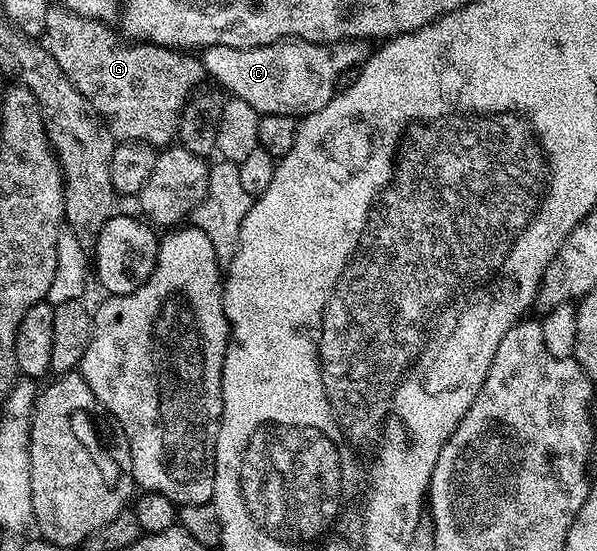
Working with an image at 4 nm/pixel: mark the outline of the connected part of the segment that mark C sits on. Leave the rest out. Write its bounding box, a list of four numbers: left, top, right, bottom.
[200,38,371,118]

